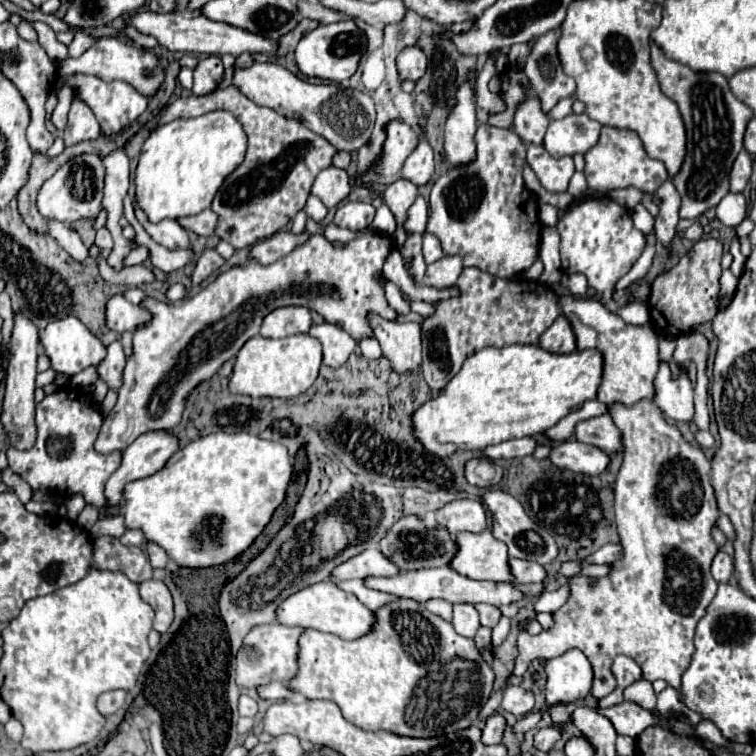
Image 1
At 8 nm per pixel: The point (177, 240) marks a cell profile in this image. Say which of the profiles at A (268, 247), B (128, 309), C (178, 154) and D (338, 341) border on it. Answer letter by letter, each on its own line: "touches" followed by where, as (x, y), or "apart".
A: apart
B: apart
C: touches (148, 217)
D: apart

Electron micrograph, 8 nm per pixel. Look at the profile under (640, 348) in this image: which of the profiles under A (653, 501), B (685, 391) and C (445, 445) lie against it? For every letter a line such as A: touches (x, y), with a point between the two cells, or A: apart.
A: touches (632, 405)
B: touches (655, 380)
C: touches (603, 365)

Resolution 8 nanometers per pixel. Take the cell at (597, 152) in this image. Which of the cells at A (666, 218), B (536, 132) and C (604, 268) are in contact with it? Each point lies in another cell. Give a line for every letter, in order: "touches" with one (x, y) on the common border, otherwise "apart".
A: touches (661, 184)
B: apart
C: touches (600, 195)

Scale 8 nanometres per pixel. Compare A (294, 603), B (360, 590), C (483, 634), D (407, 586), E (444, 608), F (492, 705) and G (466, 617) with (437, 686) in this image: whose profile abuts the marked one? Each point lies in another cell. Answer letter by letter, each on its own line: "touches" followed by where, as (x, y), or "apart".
A: touches (340, 636)
B: touches (387, 604)
C: touches (478, 651)
D: touches (413, 599)
E: touches (436, 614)
F: touches (484, 704)
G: touches (458, 633)

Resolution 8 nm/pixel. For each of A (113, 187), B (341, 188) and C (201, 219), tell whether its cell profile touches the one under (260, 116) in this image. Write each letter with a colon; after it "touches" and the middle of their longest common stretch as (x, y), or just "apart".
A: apart
B: touches (316, 177)
C: touches (216, 214)

